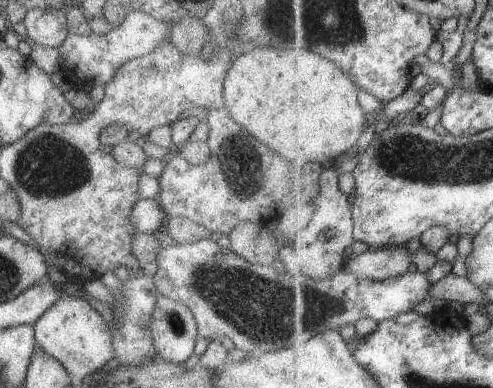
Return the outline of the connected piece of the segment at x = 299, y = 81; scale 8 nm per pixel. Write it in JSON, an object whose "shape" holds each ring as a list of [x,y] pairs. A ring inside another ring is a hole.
{"shape":[[[261,47],[238,54],[225,71],[222,94],[231,119],[290,162],[327,165],[356,145],[367,128],[367,114],[359,103],[359,88],[336,62],[309,49]]]}

